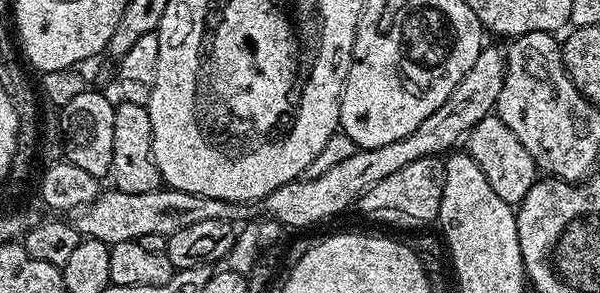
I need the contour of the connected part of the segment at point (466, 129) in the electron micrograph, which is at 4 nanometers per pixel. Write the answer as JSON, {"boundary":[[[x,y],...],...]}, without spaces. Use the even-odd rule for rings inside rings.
{"boundary":[[[483,45],[480,56],[476,56],[476,64],[472,64],[472,68],[464,72],[464,80],[460,80],[460,84],[452,88],[452,96],[448,96],[448,100],[444,100],[444,104],[440,104],[440,108],[436,108],[436,112],[432,112],[428,120],[422,121],[416,132],[412,132],[404,140],[380,144],[380,148],[355,149],[348,160],[328,168],[328,172],[323,172],[321,176],[303,176],[296,182],[276,188],[276,192],[264,199],[265,213],[286,228],[314,226],[325,218],[334,218],[337,214],[344,213],[349,206],[353,207],[365,190],[372,188],[372,184],[380,184],[380,180],[392,176],[392,172],[400,172],[400,168],[416,160],[442,156],[453,151],[457,147],[454,145],[458,141],[459,145],[469,135],[470,129],[495,113],[505,71],[506,54],[503,47],[501,50],[498,46]]]}

